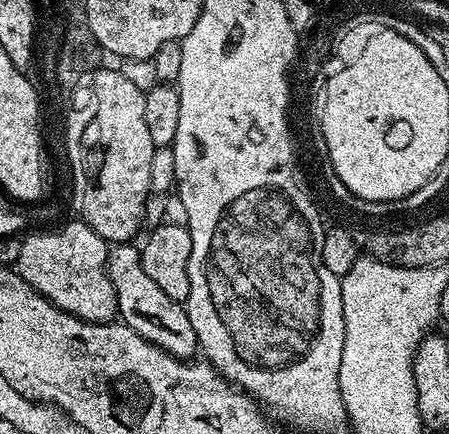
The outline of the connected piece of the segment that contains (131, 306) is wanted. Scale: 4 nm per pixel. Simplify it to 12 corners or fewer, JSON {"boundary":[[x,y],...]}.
{"boundary":[[115,244],[107,275],[118,317],[174,358],[199,350],[186,305],[161,292],[135,244]]}

